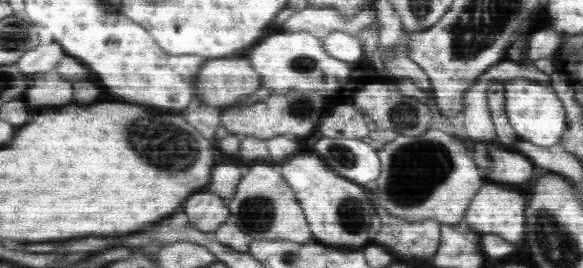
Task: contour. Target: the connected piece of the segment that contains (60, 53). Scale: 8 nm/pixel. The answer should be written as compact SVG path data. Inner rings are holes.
M54 42L54 44L46 44L28 52L18 66L28 78L34 78L38 74L46 74L54 70L64 56L66 56L64 48L58 42Z

